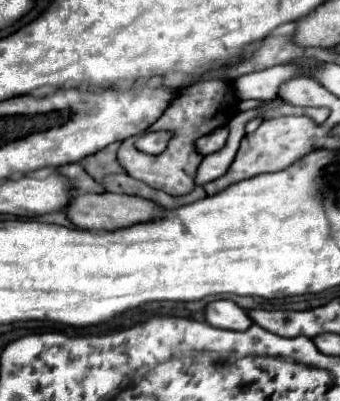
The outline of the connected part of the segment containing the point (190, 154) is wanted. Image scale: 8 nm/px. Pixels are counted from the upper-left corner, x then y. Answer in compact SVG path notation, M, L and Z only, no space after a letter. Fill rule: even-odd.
M210 79L210 81L196 83L188 89L184 89L182 95L176 101L172 101L172 105L166 109L166 113L150 129L150 131L154 131L154 129L174 131L174 137L172 137L168 149L160 155L146 155L134 147L136 137L130 137L122 143L122 147L118 151L118 161L126 169L126 173L132 175L134 179L140 179L140 181L152 185L154 189L166 191L170 195L186 195L194 189L196 167L202 161L202 155L198 155L194 141L198 137L226 125L228 115L234 115L234 107L236 107L236 95L234 95L230 83L226 83L222 79Z

